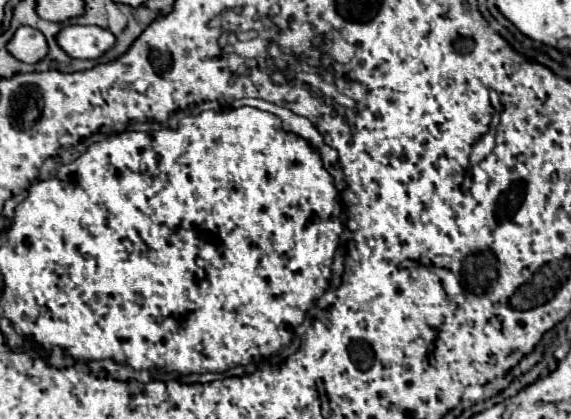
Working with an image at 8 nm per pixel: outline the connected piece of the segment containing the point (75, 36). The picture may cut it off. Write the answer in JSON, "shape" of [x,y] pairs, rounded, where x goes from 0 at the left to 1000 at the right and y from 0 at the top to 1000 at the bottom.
{"shape":[[[112,62],[98,81],[105,115],[126,138],[172,138],[200,110],[200,81],[175,62]]]}

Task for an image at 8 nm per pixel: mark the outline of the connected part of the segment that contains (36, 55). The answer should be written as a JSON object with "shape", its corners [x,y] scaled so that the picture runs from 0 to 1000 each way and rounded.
{"shape":[[[35,62],[14,100],[14,124],[21,124],[21,134],[28,134],[35,148],[60,153],[84,129],[84,110],[67,72],[53,62]]]}

